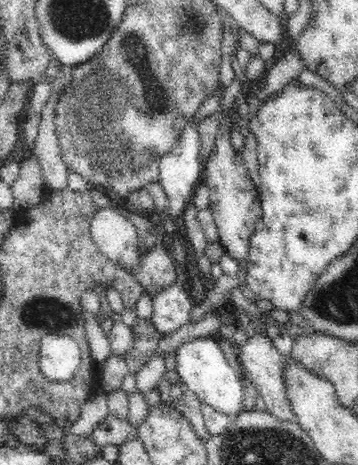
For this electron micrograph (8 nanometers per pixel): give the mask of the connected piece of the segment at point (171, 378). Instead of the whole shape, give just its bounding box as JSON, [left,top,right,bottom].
[156,369,211,441]

